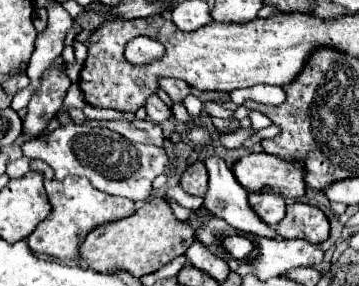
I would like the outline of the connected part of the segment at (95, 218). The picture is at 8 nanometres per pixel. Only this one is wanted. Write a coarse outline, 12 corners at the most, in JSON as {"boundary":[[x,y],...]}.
{"boundary":[[40,160],[52,206],[28,236],[34,254],[76,262],[94,226],[134,214],[132,200],[86,178],[56,180]]}

